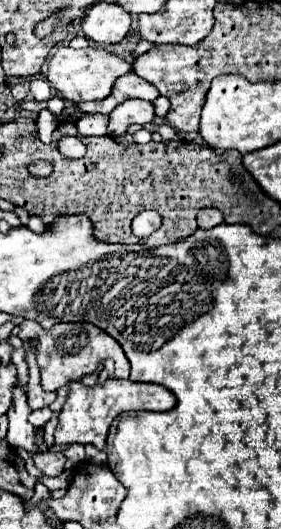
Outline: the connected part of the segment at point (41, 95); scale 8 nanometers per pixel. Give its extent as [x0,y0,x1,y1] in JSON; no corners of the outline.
[30,78,52,100]

